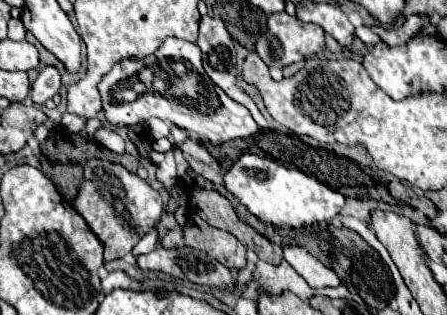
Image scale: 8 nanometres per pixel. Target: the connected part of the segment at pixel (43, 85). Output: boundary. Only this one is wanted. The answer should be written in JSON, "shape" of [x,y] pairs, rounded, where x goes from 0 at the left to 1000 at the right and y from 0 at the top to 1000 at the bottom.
{"shape":[[[103,210],[98,222],[89,222],[81,260],[72,267],[67,305],[81,330],[98,330],[107,311],[116,311],[130,292],[134,273],[139,273],[134,229],[121,210]]]}

